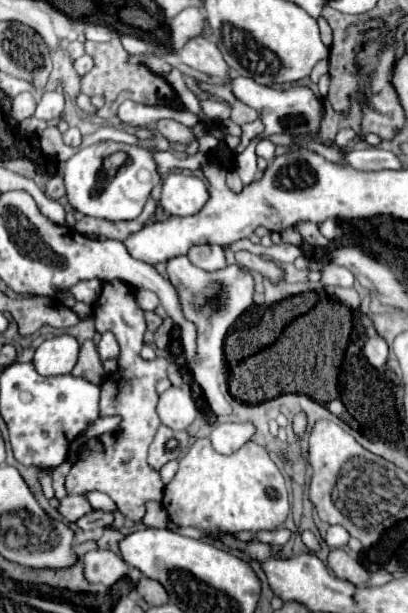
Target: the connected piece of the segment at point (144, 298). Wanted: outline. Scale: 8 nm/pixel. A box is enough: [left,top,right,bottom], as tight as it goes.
[135,289,159,311]

